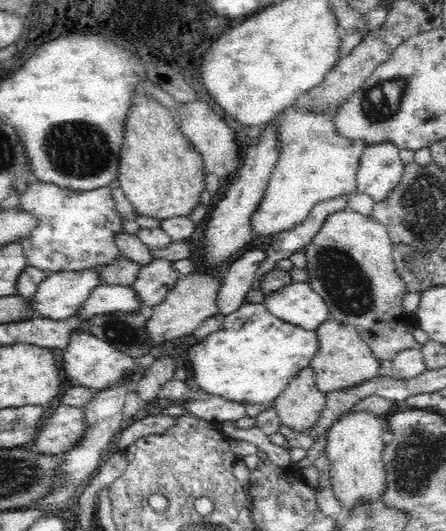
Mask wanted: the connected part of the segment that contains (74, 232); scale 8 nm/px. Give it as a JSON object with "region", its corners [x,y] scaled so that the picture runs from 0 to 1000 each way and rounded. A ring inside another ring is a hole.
{"region":[[[74,341],[63,345],[54,362],[54,377],[40,382],[40,397],[52,397],[87,412],[87,422],[74,433],[67,450],[49,450],[45,461],[61,484],[61,499],[101,512],[179,510],[186,507],[226,507],[231,499],[249,497],[278,484],[260,463],[260,443],[278,437],[274,403],[265,399],[249,365],[251,352],[229,352],[211,358],[170,360],[139,354],[130,348]]]}

